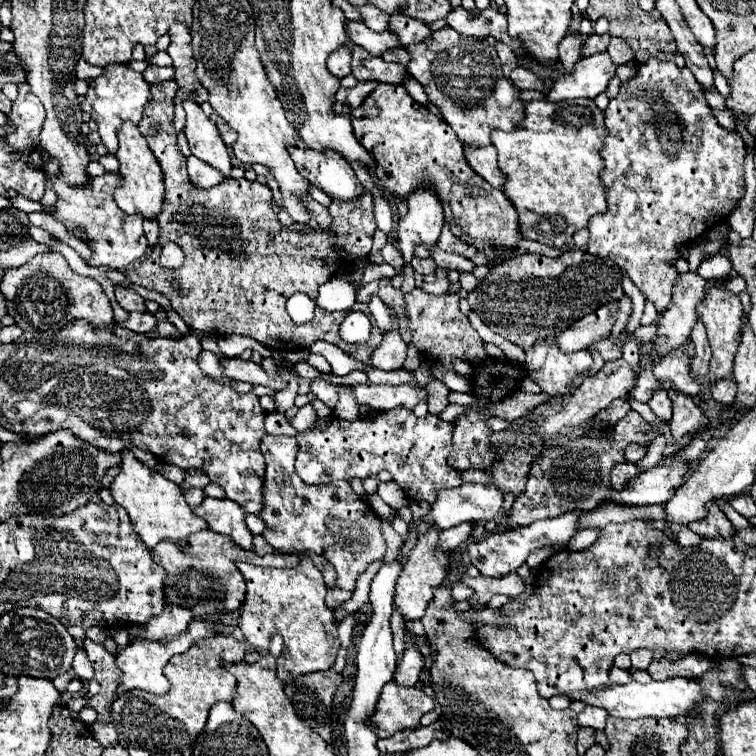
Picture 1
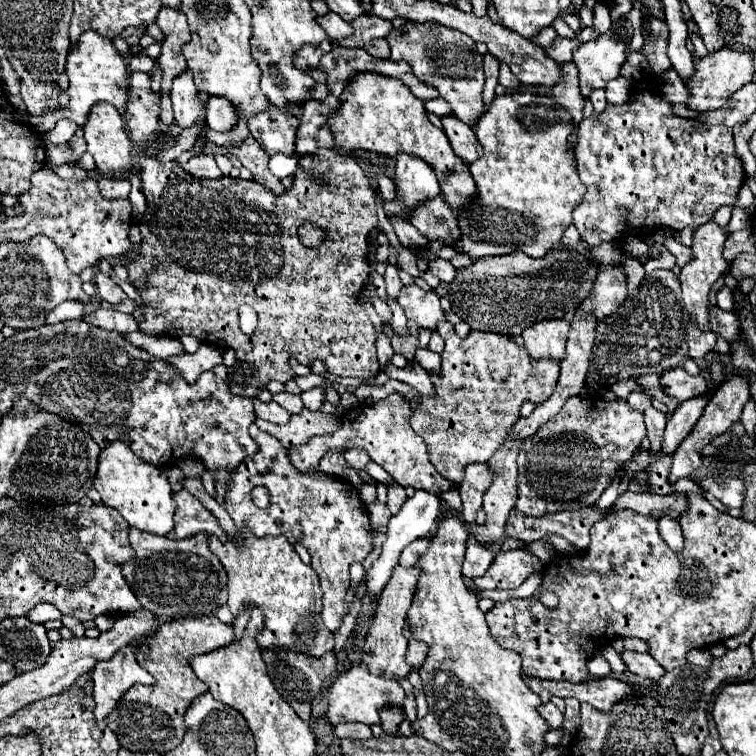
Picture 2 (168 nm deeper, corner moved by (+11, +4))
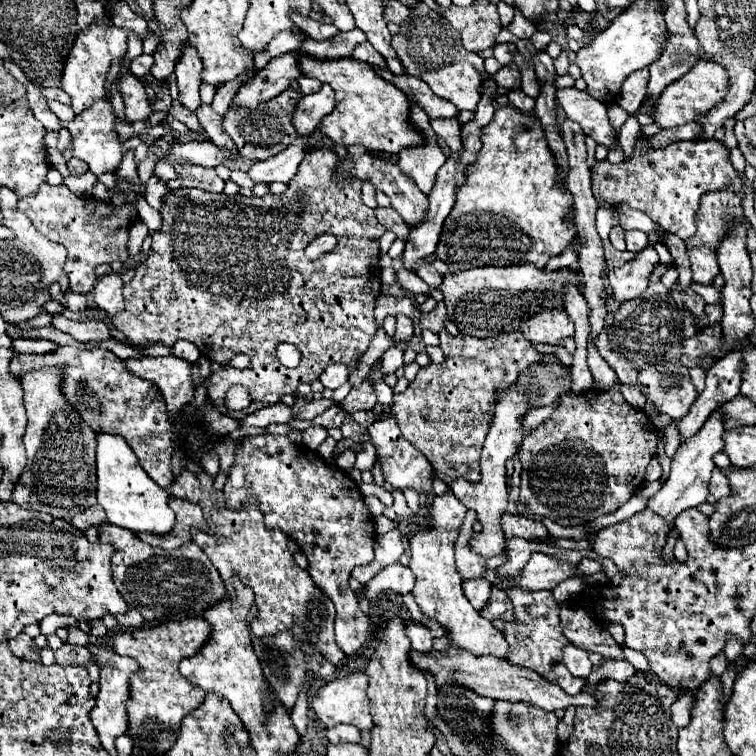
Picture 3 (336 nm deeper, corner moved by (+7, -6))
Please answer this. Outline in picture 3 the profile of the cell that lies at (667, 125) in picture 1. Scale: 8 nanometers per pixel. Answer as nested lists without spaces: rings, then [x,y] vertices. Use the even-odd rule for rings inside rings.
[[[639,135],[635,157],[631,161],[623,161],[619,165],[611,165],[609,161],[595,163],[591,171],[593,171],[593,195],[597,201],[605,201],[609,205],[627,203],[629,207],[641,209],[667,233],[673,233],[687,241],[697,231],[693,215],[697,213],[699,199],[705,191],[731,187],[737,189],[739,195],[743,197],[741,179],[729,163],[729,149],[723,147],[721,141],[707,139],[671,143],[669,147],[663,147],[663,151],[645,151],[645,147],[647,147],[645,135]]]

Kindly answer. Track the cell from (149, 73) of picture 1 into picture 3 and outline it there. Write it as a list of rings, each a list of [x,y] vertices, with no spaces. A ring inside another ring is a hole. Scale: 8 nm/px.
[[[139,55],[135,57],[131,63],[129,63],[129,71],[135,75],[135,77],[145,77],[149,73],[153,65],[153,57],[151,55]]]

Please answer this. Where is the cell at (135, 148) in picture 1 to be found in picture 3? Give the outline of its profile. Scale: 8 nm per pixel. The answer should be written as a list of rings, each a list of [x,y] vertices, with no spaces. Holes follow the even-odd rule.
[[[95,99],[95,103],[81,115],[75,115],[73,121],[61,123],[61,127],[67,127],[69,133],[73,135],[73,157],[85,161],[89,165],[89,171],[95,175],[101,175],[107,171],[115,173],[117,167],[121,165],[123,153],[121,153],[121,143],[117,139],[113,121],[115,121],[115,115],[113,115],[111,103],[107,99]]]

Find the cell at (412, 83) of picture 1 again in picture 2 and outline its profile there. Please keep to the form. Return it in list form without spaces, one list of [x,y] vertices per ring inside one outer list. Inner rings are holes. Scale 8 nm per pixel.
[[[441,97],[424,101],[424,106],[428,112],[437,114],[441,117],[451,114],[451,108]]]

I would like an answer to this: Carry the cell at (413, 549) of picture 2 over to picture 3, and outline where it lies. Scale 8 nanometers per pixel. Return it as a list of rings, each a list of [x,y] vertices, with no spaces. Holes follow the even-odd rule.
[[[393,563],[385,567],[355,595],[365,597],[367,601],[373,601],[385,589],[391,589],[397,593],[409,593],[413,589],[413,573],[409,571],[409,567],[403,567],[401,563]]]

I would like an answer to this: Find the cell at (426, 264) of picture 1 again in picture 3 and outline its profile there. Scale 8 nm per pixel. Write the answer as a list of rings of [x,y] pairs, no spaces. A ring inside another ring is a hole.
[[[399,269],[397,271],[397,283],[403,291],[411,293],[411,295],[419,295],[419,293],[429,293],[427,283],[421,281],[421,277],[415,275],[415,271],[409,269]]]

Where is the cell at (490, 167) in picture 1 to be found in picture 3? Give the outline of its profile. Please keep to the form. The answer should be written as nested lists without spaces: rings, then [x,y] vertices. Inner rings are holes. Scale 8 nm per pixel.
[[[433,119],[431,127],[451,151],[461,151],[461,123],[457,119]]]

